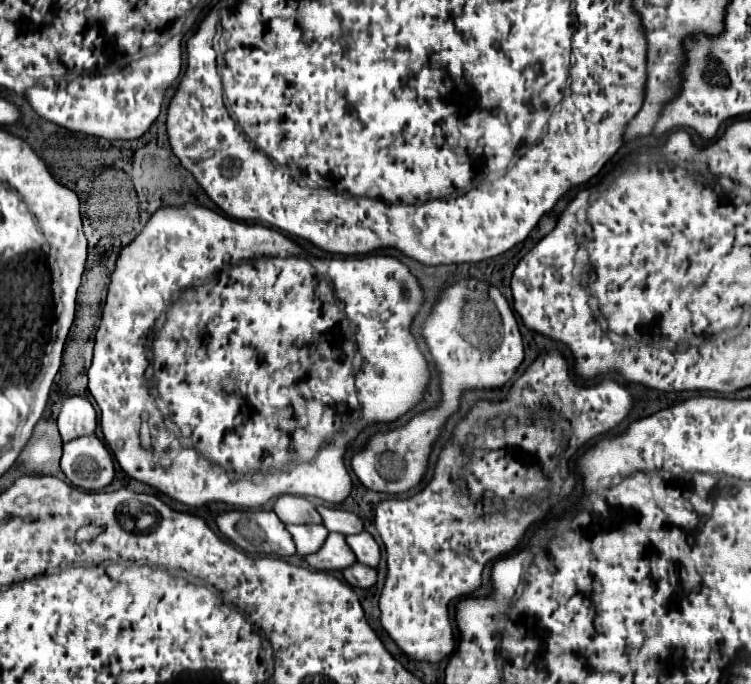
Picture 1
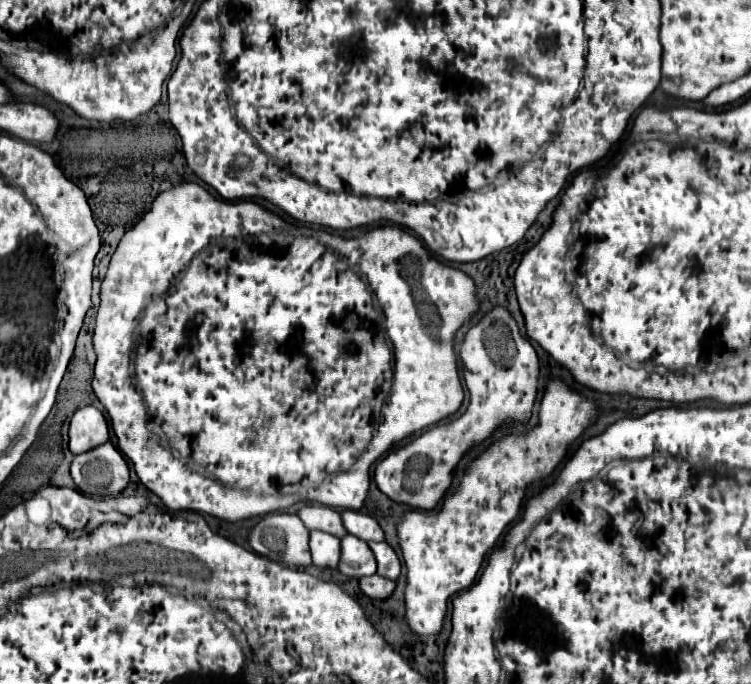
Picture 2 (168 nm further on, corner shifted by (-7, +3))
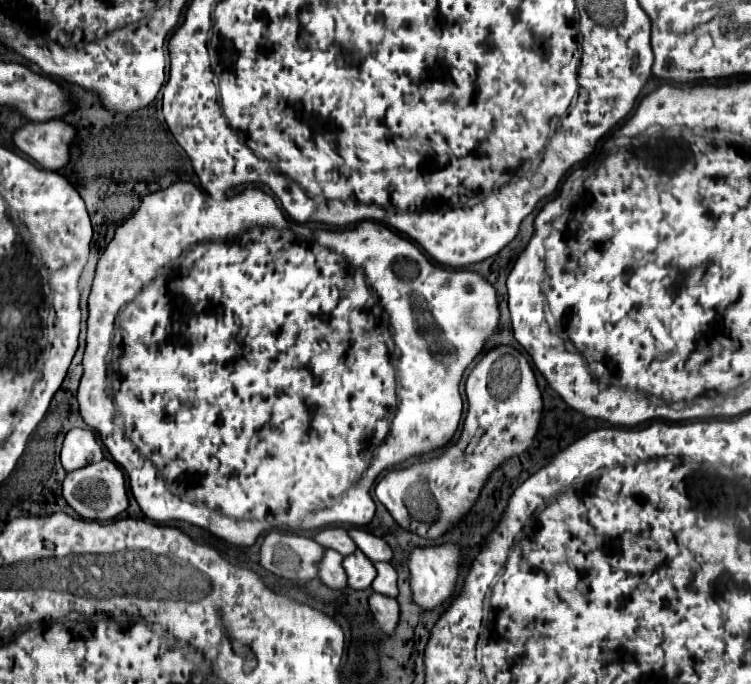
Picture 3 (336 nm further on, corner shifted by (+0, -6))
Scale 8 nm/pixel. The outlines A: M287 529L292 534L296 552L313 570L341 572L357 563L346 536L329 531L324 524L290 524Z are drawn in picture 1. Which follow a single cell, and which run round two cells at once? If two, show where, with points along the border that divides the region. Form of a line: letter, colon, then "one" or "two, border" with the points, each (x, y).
A: two, border (331, 532), (326, 537), (323, 545), (316, 552), (309, 554), (305, 558)

